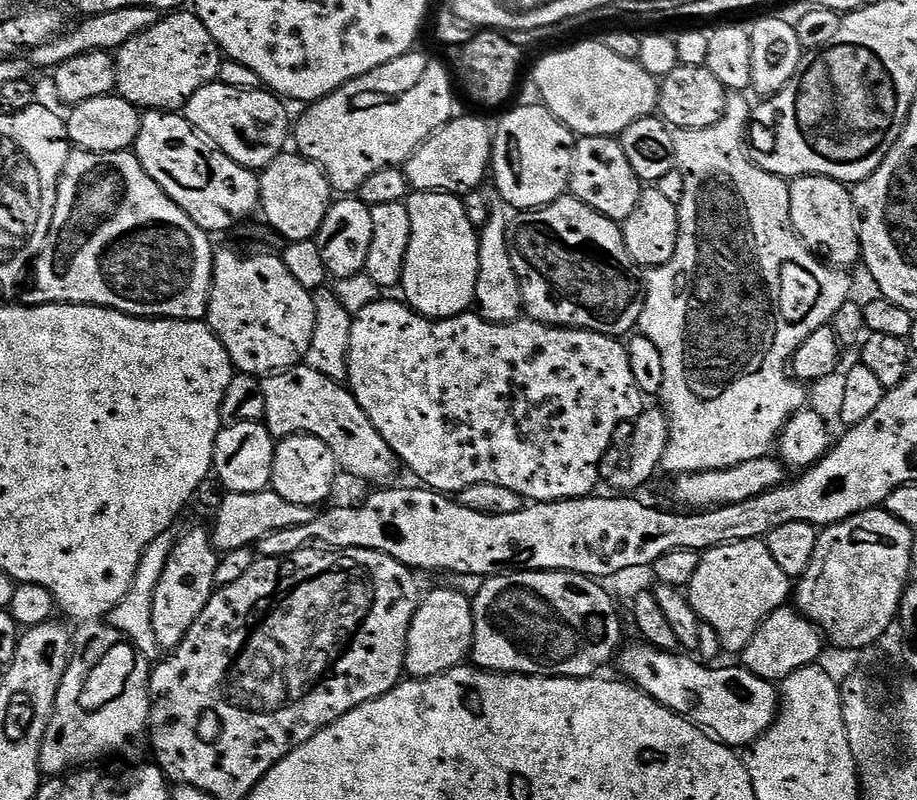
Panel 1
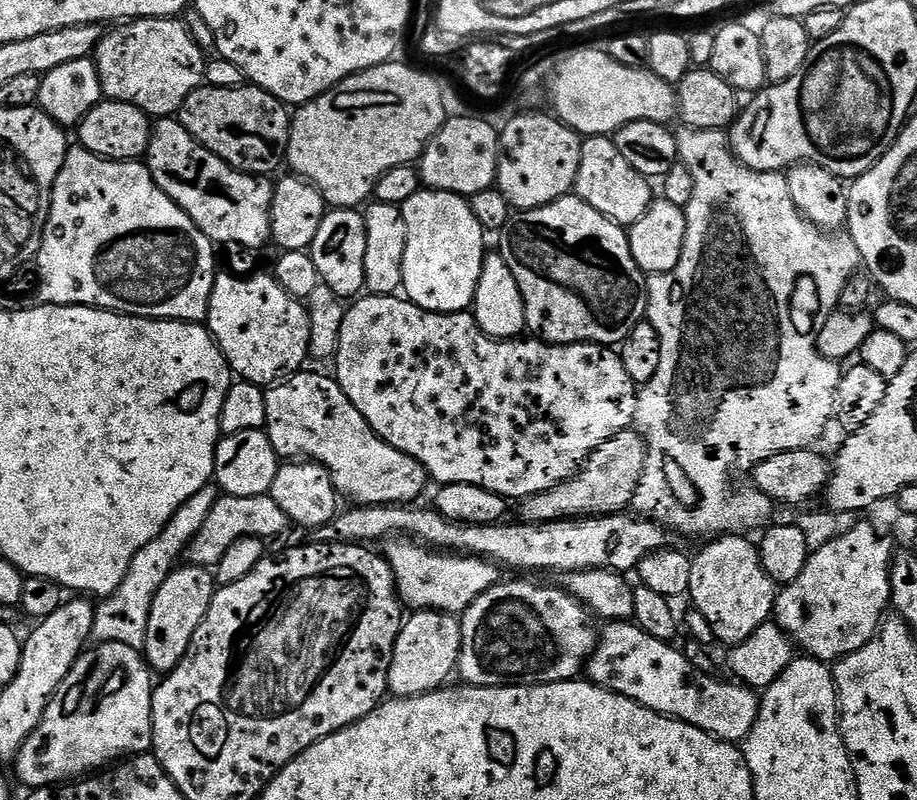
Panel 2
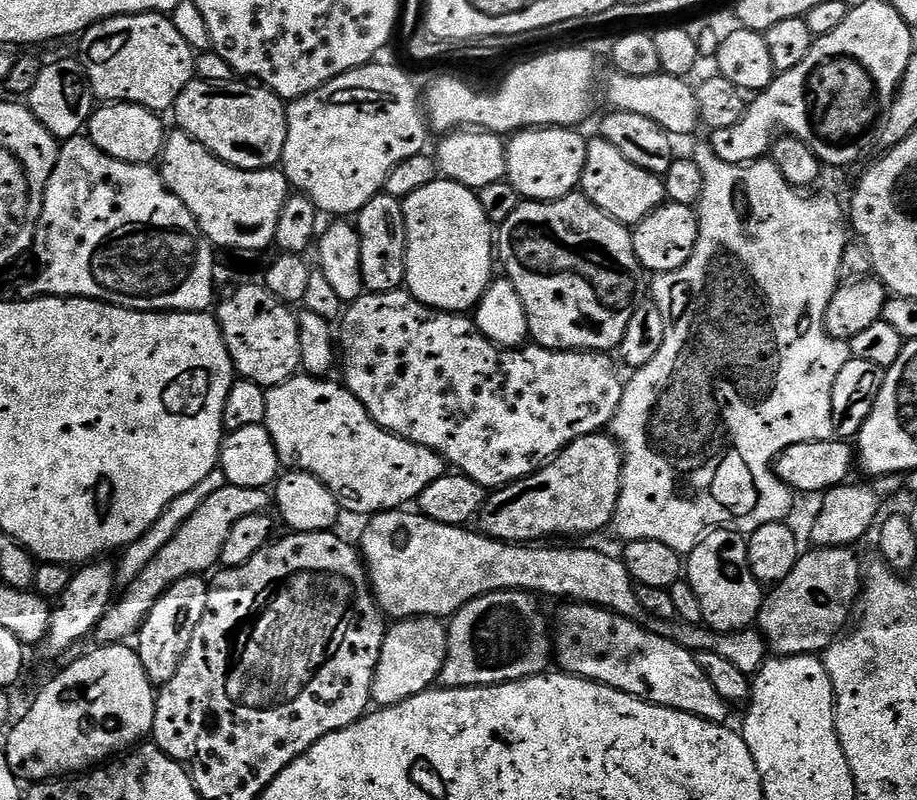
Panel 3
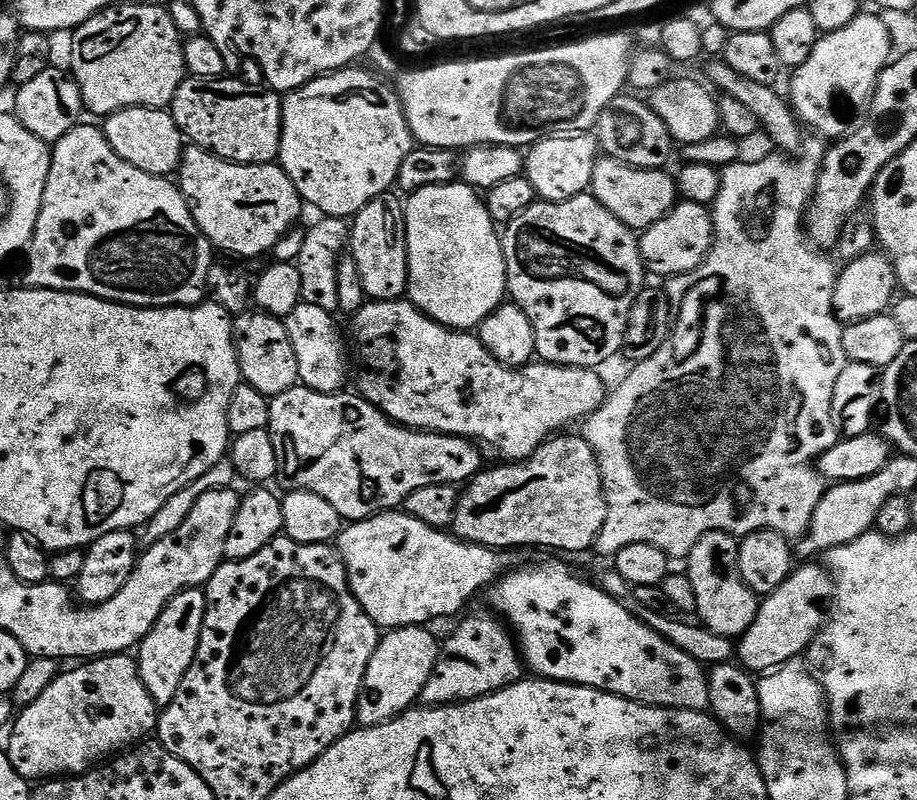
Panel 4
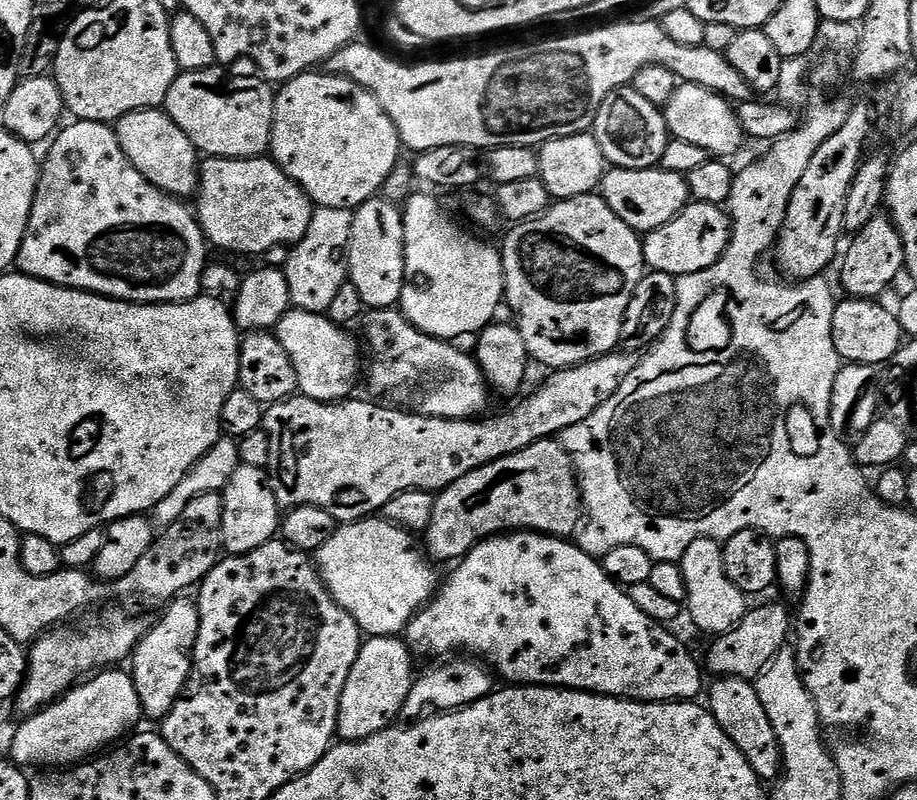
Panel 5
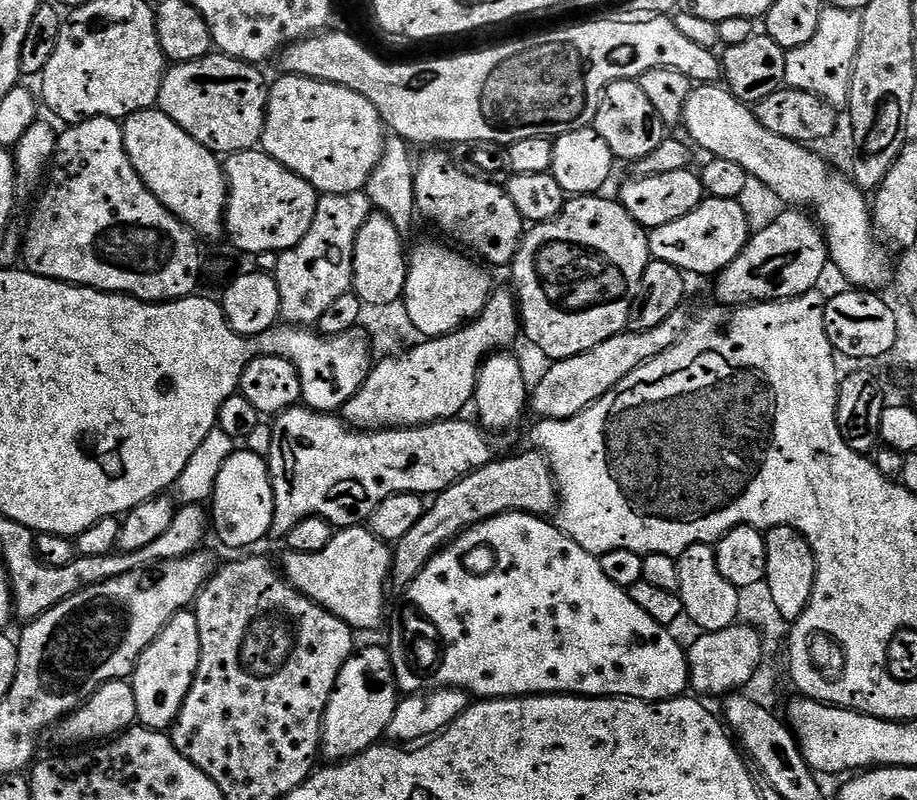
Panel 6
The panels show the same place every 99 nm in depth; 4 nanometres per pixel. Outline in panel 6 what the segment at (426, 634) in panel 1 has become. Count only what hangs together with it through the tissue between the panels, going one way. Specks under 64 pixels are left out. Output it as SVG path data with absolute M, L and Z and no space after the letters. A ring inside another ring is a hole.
M387 647L364 648L353 651L342 666L338 682L328 699L324 711L324 725L320 731L320 751L328 762L354 758L385 739L390 718L398 703L396 675L392 669L392 657Z

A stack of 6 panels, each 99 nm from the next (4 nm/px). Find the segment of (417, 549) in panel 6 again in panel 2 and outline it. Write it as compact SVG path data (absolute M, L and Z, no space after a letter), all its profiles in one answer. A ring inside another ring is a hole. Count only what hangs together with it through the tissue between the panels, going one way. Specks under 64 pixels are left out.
M635 430L620 432L614 439L598 446L596 452L591 452L586 463L570 479L525 498L519 505L519 519L526 524L545 524L551 520L623 513L631 505L645 466L644 437Z

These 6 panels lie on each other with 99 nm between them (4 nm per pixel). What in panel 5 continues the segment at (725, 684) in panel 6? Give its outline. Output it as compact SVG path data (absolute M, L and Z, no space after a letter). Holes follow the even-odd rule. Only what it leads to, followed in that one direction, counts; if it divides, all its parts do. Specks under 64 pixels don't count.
M766 604L762 608L753 607L742 618L742 622L738 622L738 626L734 626L729 632L725 632L722 636L717 636L711 641L712 645L708 648L708 664L706 660L706 668L708 668L717 677L733 676L734 678L755 681L756 677L762 675L768 669L768 663L772 661L777 654L789 643L790 637L794 632L794 616L787 612L780 604Z

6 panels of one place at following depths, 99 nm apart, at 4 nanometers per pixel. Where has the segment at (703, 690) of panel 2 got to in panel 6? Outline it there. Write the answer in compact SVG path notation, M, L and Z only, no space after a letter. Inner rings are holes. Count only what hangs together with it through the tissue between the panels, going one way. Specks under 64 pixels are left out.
M503 512L501 516L495 516L489 520L484 520L481 524L475 524L474 527L468 528L464 533L450 544L445 544L440 551L434 554L434 558L430 558L430 562L426 562L426 566L416 575L414 582L403 589L404 605L396 612L396 617L392 620L392 629L388 632L388 641L386 647L388 655L392 657L392 669L396 675L396 686L401 693L415 694L418 692L426 692L437 688L461 688L472 698L483 698L486 700L506 700L513 696L547 696L549 694L567 694L569 696L590 696L593 698L627 698L630 700L646 700L655 702L657 700L675 700L683 697L689 691L688 683L688 653L685 645L680 645L674 637L671 636L669 629L663 624L654 622L654 618L650 618L650 614L645 614L636 603L628 597L625 589L614 586L614 582L610 582L610 578L606 578L606 574L602 574L602 566L599 559L592 556L586 550L582 550L582 546L578 546L578 542L574 542L569 536L561 532L551 519L542 516L533 516L531 512Z

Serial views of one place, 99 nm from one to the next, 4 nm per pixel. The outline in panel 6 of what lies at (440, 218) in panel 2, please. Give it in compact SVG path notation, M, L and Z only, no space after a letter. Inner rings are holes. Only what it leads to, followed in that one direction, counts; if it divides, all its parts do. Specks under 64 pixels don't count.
M420 244L410 252L402 303L413 329L424 338L449 336L475 320L494 291L492 280L479 268L481 265L463 251L452 248L444 244Z

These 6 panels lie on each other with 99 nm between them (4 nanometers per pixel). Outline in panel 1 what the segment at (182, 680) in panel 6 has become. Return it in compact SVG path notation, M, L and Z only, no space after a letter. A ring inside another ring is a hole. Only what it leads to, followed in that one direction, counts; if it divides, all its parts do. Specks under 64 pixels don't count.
M192 528L184 537L181 535L177 539L166 562L166 570L162 570L162 578L158 578L158 590L154 590L154 634L161 649L176 649L182 638L186 638L190 626L198 622L198 614L206 610L212 593L217 589L214 570L219 561L209 529L207 532L204 528Z

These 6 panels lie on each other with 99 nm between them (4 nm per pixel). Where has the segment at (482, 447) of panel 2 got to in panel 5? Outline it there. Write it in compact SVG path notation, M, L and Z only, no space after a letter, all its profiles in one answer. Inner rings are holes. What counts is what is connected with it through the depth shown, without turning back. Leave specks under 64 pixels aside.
M377 308L369 311L363 317L363 343L368 343L368 358L366 354L366 374L368 384L380 396L393 396L404 406L411 406L421 416L446 418L447 420L470 420L485 415L488 408L488 392L490 385L484 379L484 371L476 363L475 355L456 348L455 343L439 340L422 330L418 330L404 317L403 312L396 308Z

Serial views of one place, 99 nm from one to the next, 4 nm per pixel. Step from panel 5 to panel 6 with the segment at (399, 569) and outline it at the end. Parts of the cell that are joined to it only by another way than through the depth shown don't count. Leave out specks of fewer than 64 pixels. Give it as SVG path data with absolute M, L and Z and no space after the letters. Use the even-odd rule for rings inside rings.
M366 526L341 528L333 535L330 546L326 550L318 550L318 554L302 554L285 551L282 575L306 598L322 606L327 612L333 612L340 620L348 623L349 628L368 632L376 628L384 620L384 587L389 587L392 575L392 548L378 539Z

